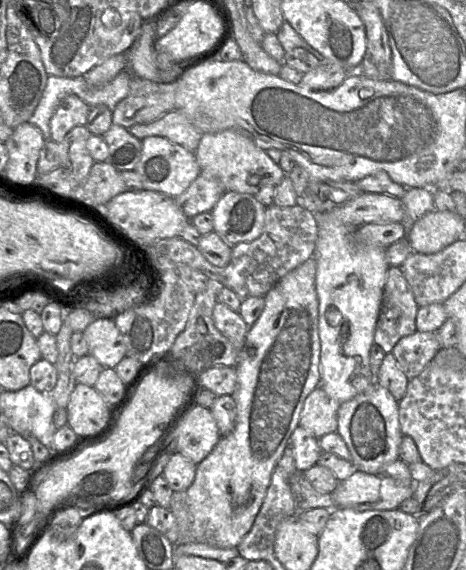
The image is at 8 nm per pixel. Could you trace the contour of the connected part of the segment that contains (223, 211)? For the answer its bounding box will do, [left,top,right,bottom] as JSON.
[211,192,267,246]

